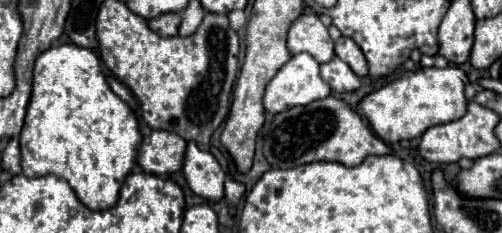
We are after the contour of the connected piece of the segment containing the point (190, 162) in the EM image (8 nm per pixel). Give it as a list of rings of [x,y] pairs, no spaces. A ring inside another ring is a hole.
[[[188,142],[186,146],[182,172],[194,194],[214,202],[224,196],[224,170],[220,168],[218,160],[208,150],[202,150],[196,142]]]

